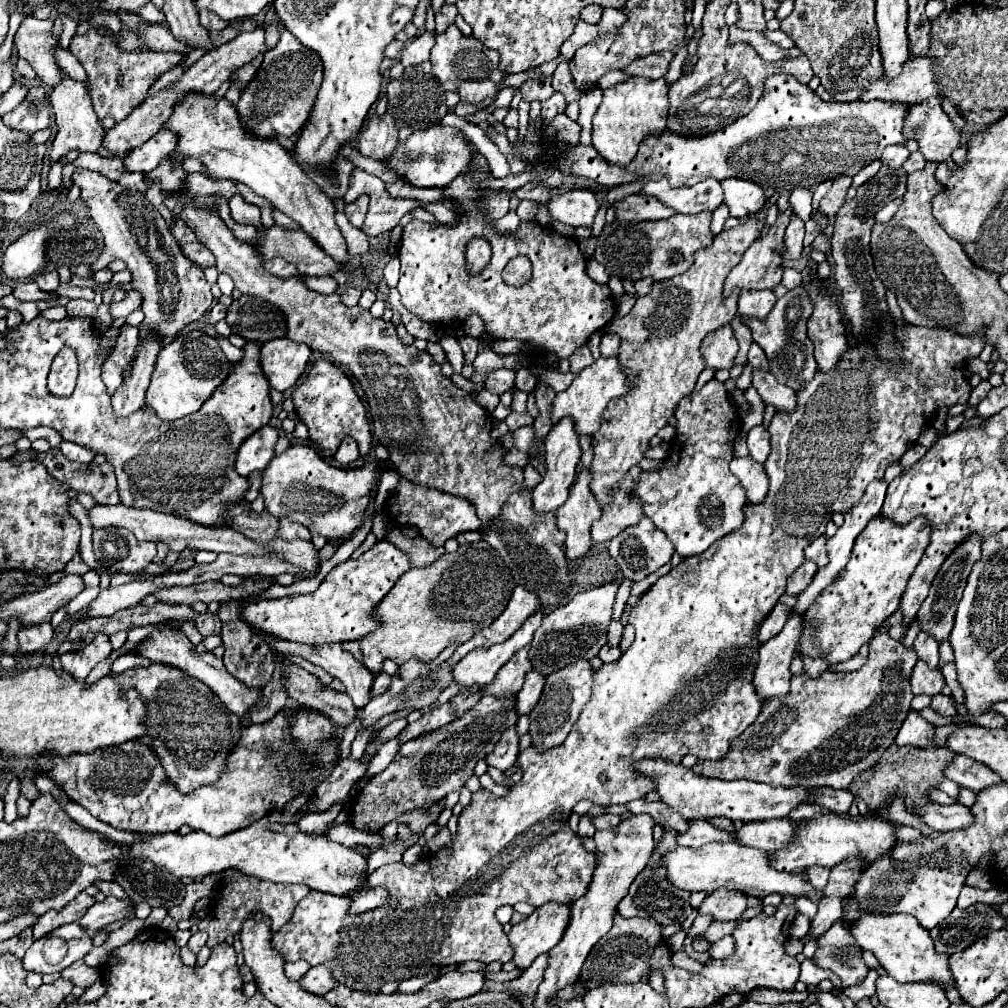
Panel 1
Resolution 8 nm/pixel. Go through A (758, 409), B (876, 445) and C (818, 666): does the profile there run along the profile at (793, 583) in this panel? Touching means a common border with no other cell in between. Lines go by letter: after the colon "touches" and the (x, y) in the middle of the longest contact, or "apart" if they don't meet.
A: apart
B: touches (790, 575)
C: apart

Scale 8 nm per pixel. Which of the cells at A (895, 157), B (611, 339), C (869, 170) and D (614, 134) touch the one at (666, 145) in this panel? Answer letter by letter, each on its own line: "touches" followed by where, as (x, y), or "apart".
A: touches (890, 145)
B: apart
C: touches (866, 164)
D: touches (634, 155)

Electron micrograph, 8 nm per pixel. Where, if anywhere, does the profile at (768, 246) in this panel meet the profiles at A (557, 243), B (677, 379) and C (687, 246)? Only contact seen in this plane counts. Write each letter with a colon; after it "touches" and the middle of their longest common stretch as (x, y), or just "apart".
A: apart
B: touches (732, 269)
C: apart

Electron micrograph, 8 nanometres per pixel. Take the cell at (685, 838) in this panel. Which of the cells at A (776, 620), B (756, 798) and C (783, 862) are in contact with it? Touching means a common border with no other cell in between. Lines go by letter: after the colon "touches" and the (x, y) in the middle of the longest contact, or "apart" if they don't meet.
A: apart
B: touches (698, 818)
C: apart

